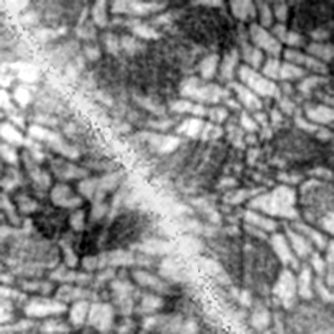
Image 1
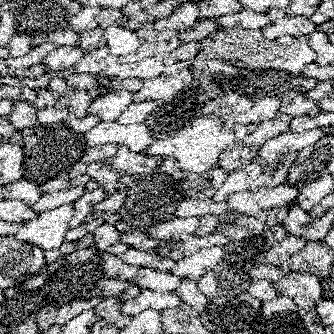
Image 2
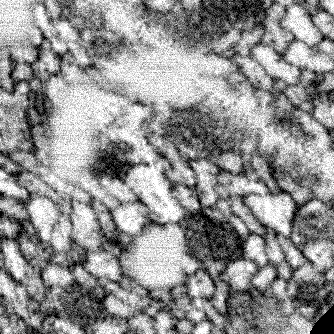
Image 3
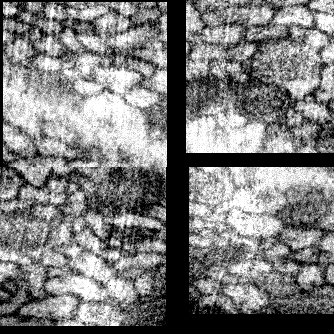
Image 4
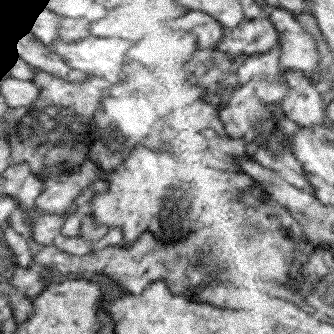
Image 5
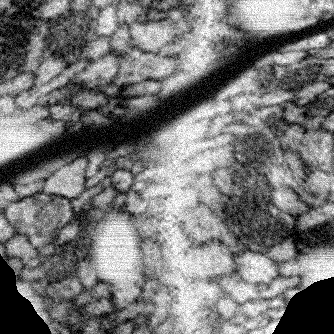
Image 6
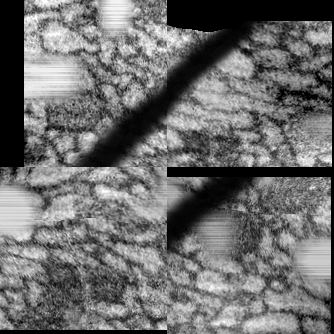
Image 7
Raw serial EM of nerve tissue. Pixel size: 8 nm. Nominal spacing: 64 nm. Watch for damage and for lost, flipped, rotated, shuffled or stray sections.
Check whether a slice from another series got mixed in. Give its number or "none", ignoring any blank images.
5

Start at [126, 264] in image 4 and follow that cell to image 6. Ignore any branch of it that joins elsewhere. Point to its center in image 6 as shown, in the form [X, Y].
[204, 164]

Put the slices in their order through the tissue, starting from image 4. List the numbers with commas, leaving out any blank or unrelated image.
4, 2, 6, 1, 3, 7

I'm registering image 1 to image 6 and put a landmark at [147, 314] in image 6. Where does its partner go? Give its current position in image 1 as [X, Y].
[331, 90]

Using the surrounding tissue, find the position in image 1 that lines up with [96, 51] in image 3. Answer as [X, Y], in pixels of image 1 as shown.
[74, 137]

